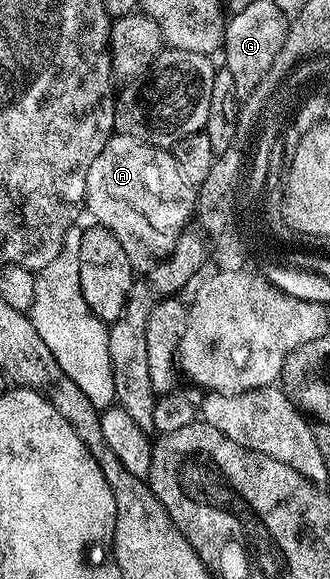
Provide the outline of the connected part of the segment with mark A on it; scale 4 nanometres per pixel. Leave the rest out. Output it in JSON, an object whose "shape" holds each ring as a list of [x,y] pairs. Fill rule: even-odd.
{"shape":[[[119,134],[110,137],[106,146],[102,146],[102,154],[98,154],[98,158],[94,158],[90,165],[90,174],[86,174],[84,199],[87,215],[89,212],[96,219],[93,221],[97,225],[110,230],[114,238],[122,242],[122,250],[126,250],[126,258],[130,258],[130,266],[134,270],[167,260],[176,249],[176,241],[189,227],[187,224],[192,211],[197,211],[198,208],[197,189],[191,188],[179,176],[171,151],[155,148],[152,144],[144,144],[140,140]]]}

